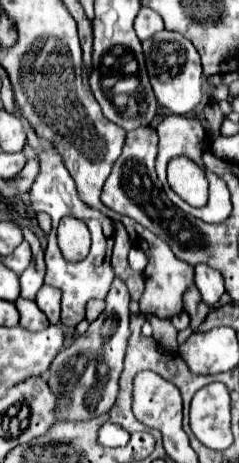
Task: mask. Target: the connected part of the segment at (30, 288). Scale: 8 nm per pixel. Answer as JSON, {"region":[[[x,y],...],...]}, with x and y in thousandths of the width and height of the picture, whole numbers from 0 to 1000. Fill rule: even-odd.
{"region":[[[96,495],[96,508],[105,516],[121,521],[130,529],[130,542],[138,542],[138,564],[130,564],[130,577],[113,577],[113,585],[88,590],[88,641],[105,646],[146,646],[155,629],[172,624],[180,616],[180,594],[188,594],[188,568],[180,568],[180,542],[172,542],[172,529],[163,529],[163,516],[121,499],[121,495]]]}

